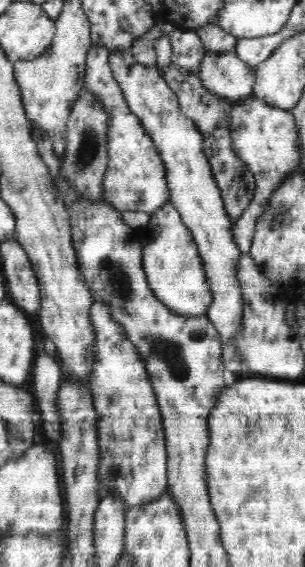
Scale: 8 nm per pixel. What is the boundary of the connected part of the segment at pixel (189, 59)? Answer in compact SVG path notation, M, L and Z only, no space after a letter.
M175 28L168 34L172 48L172 63L182 70L194 72L207 54L201 37L194 30Z

